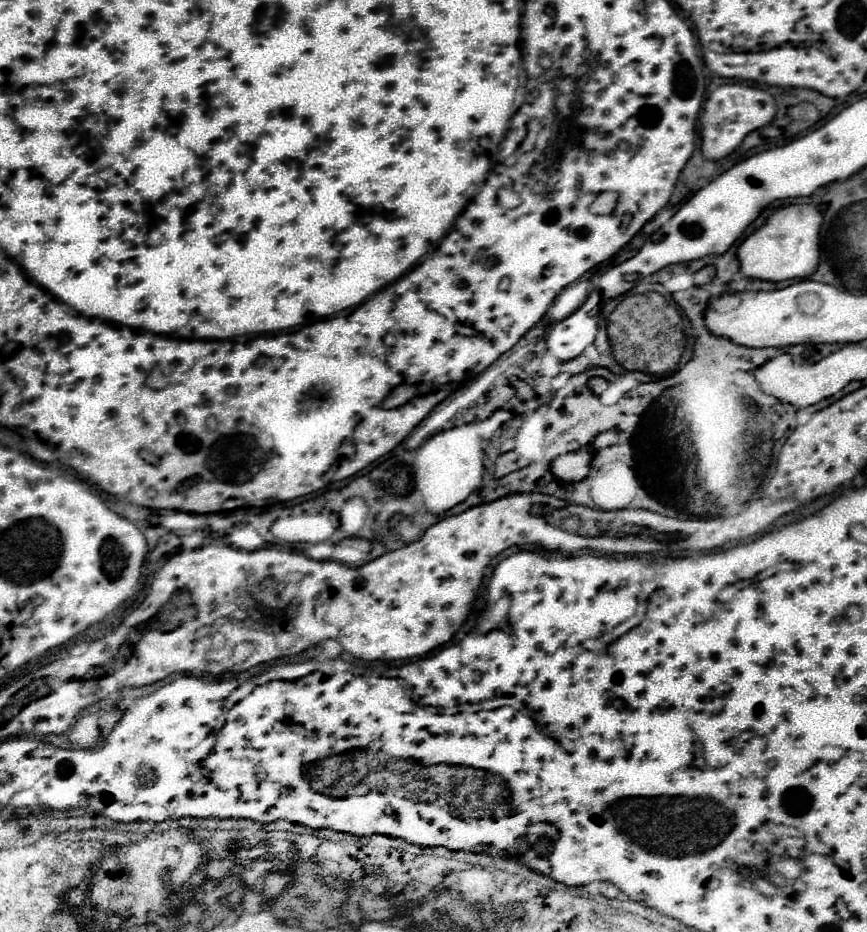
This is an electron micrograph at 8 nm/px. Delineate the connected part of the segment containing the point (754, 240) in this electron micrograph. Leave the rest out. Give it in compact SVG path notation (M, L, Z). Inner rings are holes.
M827 202L823 204L791 204L777 208L761 228L747 236L737 248L739 272L745 278L767 282L783 282L793 278L809 278L819 266L819 230Z

